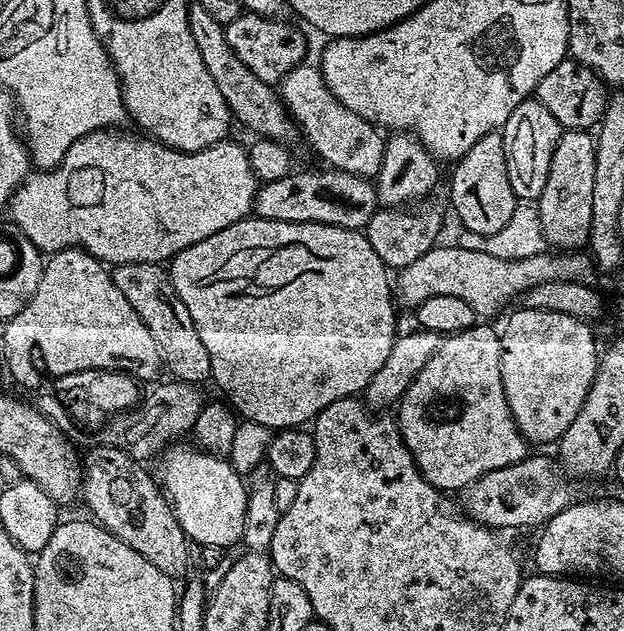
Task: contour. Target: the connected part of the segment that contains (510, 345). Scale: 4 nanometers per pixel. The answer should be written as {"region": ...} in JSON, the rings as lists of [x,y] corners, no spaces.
{"region":[[[516,308],[517,311],[507,321],[507,326],[501,329],[499,342],[501,343],[501,379],[505,387],[505,399],[509,403],[509,411],[513,415],[515,425],[521,431],[523,438],[532,446],[547,445],[558,442],[563,436],[563,432],[569,427],[569,423],[573,423],[573,419],[577,419],[577,411],[581,411],[581,407],[585,403],[585,395],[589,391],[589,387],[595,378],[595,370],[599,368],[600,350],[595,350],[595,337],[591,334],[592,326],[588,322],[580,321],[578,317],[573,315],[561,315],[557,311],[537,311],[536,309]]]}

